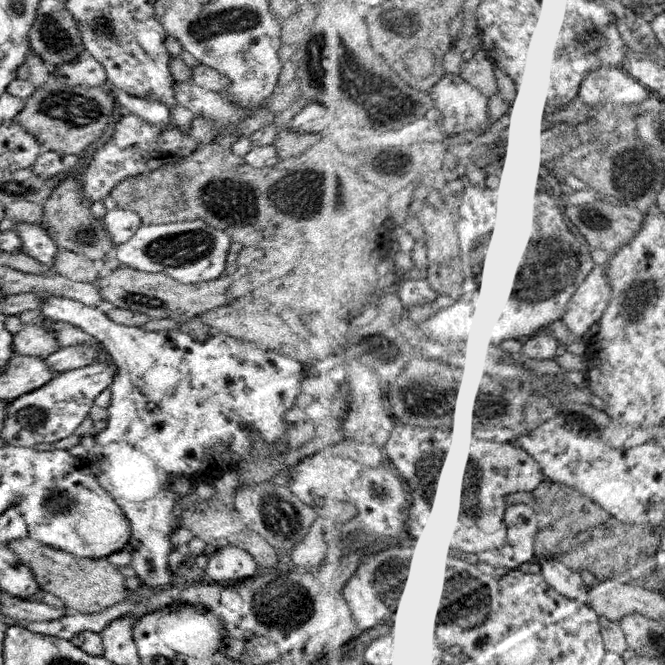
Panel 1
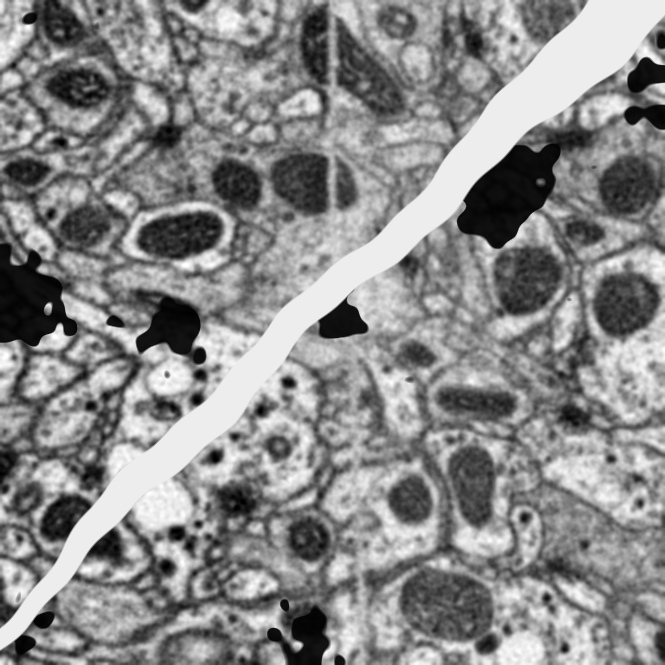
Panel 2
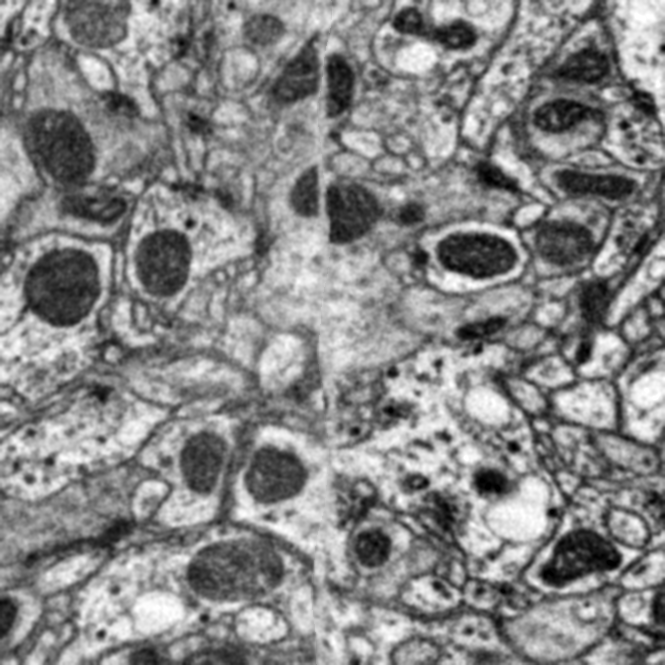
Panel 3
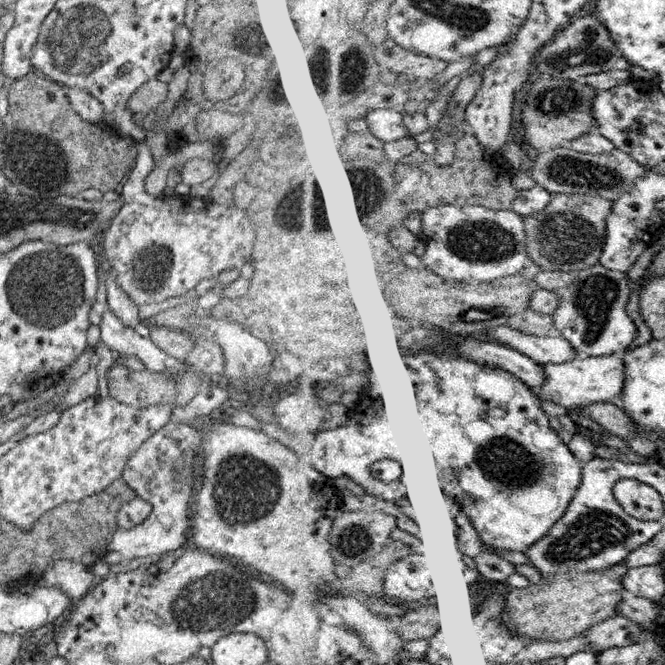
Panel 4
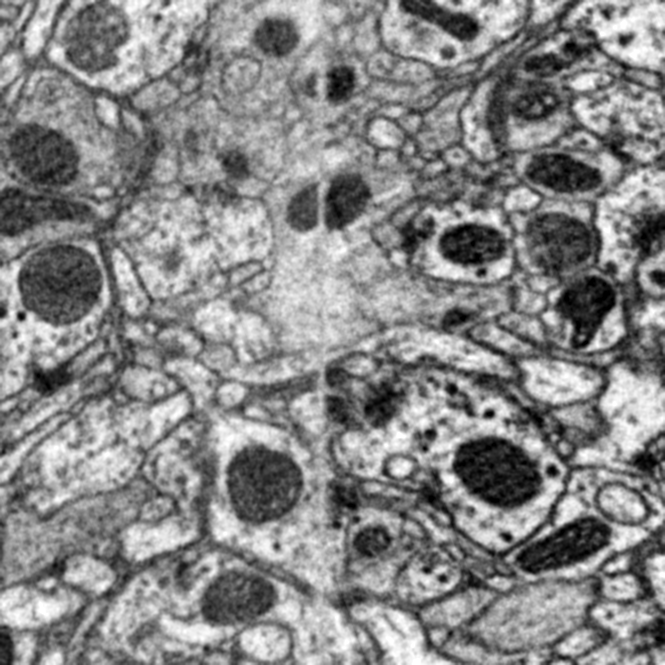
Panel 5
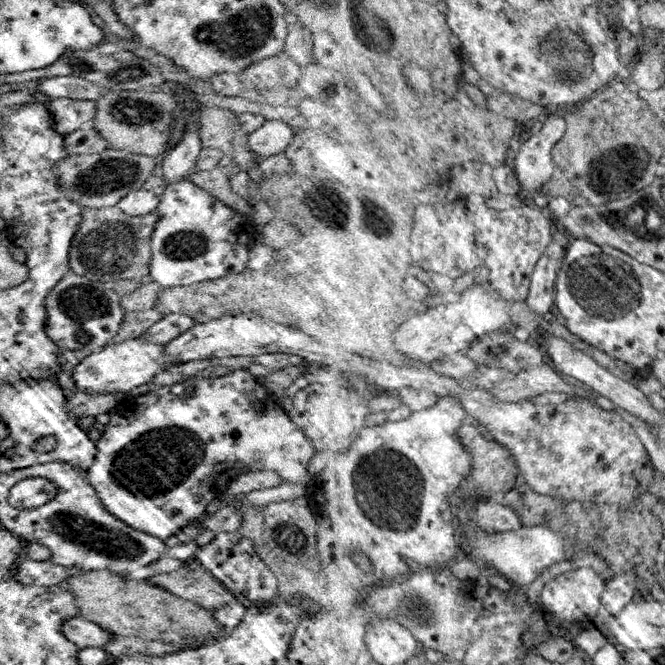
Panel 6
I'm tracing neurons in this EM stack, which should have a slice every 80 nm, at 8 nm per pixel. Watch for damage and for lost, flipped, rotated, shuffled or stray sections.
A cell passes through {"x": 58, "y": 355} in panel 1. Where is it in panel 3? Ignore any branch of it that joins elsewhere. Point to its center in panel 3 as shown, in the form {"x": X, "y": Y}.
{"x": 557, "y": 372}

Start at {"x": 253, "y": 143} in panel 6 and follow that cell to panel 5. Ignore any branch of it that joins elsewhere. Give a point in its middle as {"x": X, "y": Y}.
{"x": 384, "y": 133}

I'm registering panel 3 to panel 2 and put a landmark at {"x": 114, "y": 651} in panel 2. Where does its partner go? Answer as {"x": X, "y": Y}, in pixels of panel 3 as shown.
{"x": 564, "y": 664}

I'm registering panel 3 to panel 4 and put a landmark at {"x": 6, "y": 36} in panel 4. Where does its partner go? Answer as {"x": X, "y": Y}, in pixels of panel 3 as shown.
{"x": 23, "y": 6}

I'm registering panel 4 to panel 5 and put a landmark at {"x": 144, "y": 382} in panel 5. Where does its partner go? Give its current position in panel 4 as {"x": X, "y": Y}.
{"x": 131, "y": 386}

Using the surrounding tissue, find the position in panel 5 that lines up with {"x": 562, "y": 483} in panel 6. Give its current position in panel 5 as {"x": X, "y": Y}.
{"x": 110, "y": 480}

